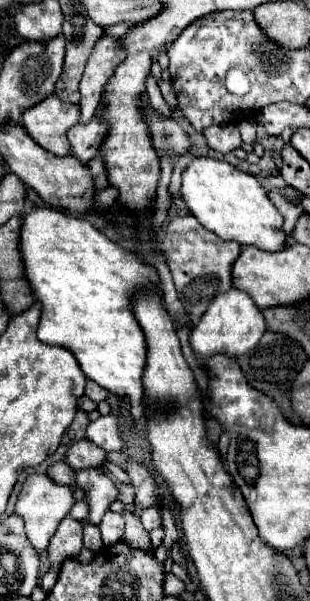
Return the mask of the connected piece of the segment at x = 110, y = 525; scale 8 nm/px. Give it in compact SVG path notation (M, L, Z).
M108 511L108 513L102 517L100 531L102 531L102 541L104 541L104 545L114 545L114 543L122 541L122 535L124 535L124 517L122 517L120 513Z

